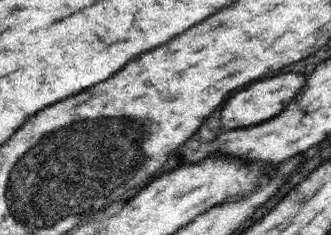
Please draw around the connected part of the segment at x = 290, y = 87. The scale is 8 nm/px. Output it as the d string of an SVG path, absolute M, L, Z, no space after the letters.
M286 73L280 77L272 77L272 79L262 79L252 83L248 89L238 91L236 95L232 95L222 109L222 127L250 127L250 125L258 125L266 119L272 119L274 115L278 115L290 101L292 97L296 97L300 93L300 89L304 87L306 77L304 75L296 75L296 73Z

